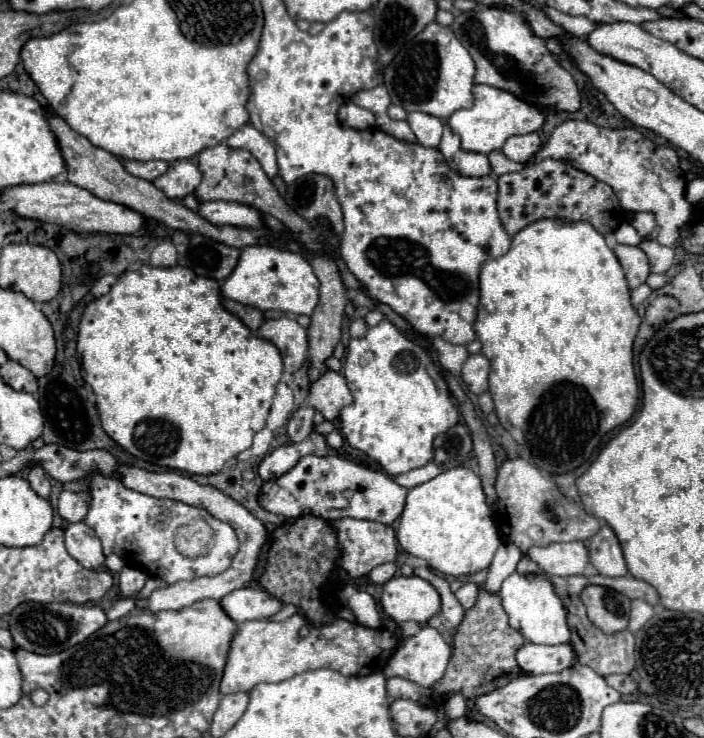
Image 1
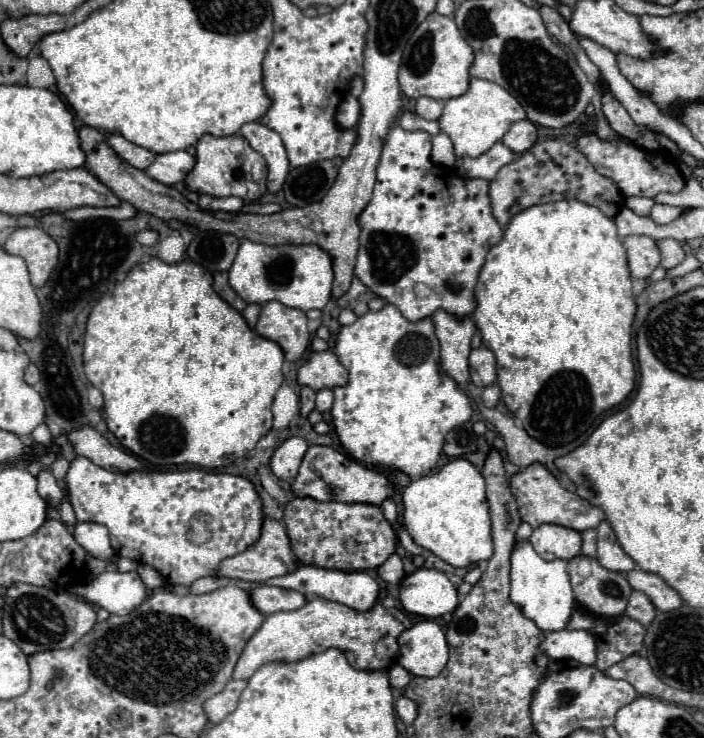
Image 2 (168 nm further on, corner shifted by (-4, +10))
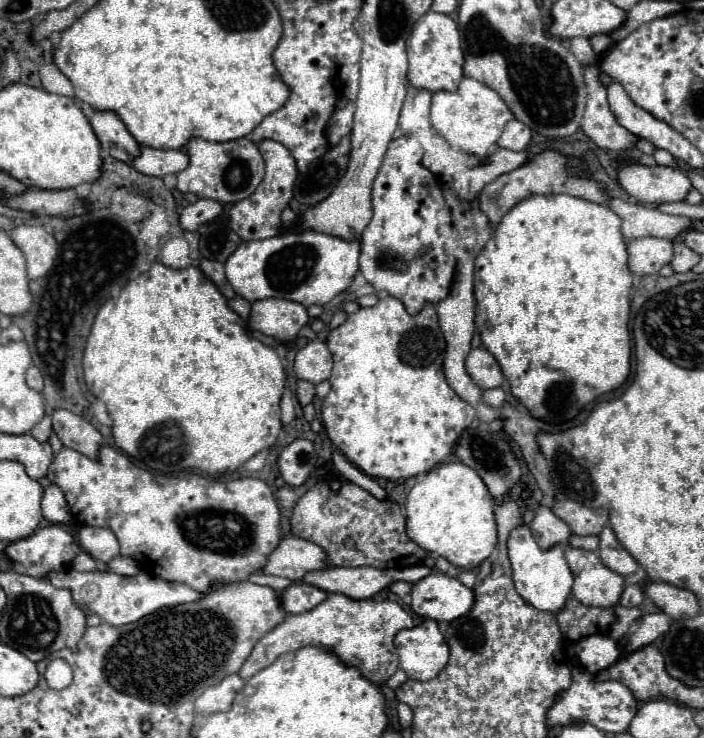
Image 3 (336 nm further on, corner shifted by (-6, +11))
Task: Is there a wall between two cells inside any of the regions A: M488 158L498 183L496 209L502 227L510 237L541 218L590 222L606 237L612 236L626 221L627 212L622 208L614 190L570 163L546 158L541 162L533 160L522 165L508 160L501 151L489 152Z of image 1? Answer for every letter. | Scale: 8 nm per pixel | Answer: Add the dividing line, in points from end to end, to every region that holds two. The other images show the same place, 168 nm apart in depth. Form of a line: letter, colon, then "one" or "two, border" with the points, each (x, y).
A: two, border (525, 165), (522, 169), (502, 173), (495, 177)

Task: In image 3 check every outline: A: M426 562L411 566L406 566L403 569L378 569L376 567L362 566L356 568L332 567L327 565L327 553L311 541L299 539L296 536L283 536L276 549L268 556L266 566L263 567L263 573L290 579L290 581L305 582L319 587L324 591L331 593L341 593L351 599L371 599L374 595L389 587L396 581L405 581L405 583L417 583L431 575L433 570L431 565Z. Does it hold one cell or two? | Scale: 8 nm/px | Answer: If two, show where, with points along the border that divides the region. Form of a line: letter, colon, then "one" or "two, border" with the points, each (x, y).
A: two, border (329, 567), (308, 572), (303, 577), (303, 580)

